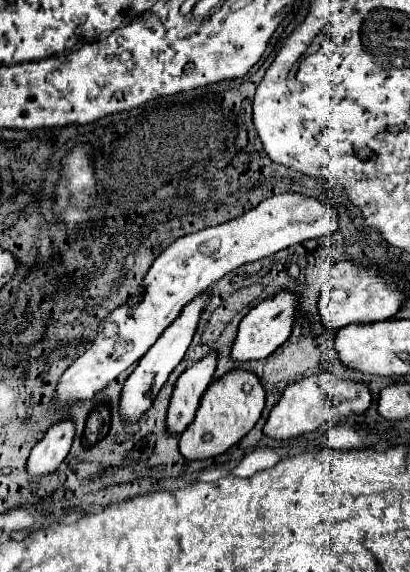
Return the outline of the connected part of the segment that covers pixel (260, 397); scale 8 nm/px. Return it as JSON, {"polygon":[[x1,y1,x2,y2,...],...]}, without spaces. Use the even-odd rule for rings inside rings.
{"polygon":[[232,371,222,379,214,381,204,393,196,419,180,435,180,453,186,461,202,461,208,457,222,455,232,445,236,445,260,419,264,409,264,389,260,379,250,371]]}

